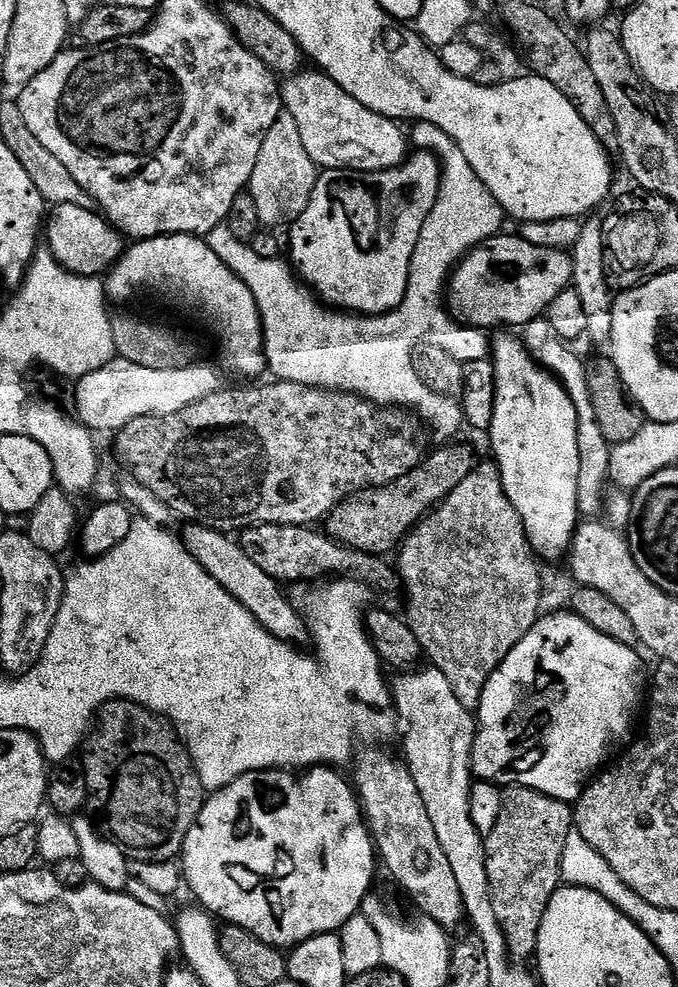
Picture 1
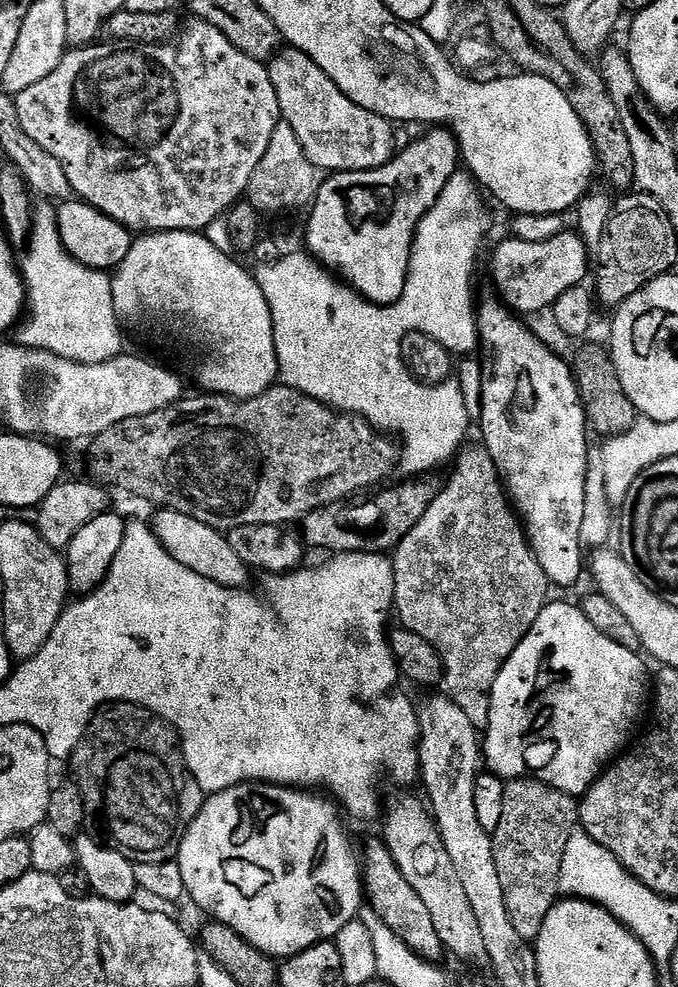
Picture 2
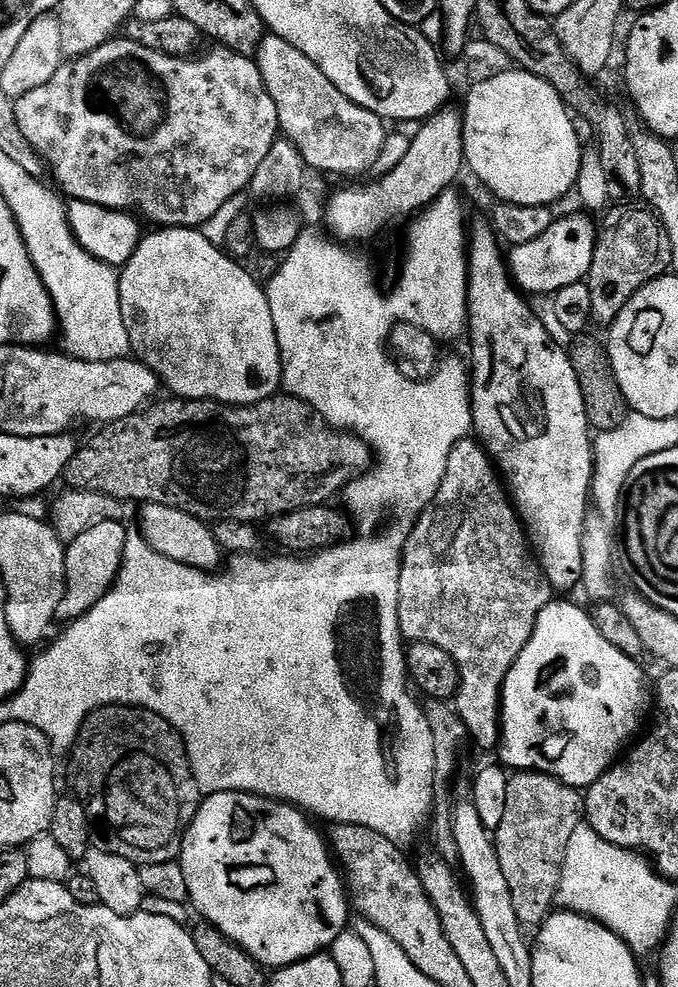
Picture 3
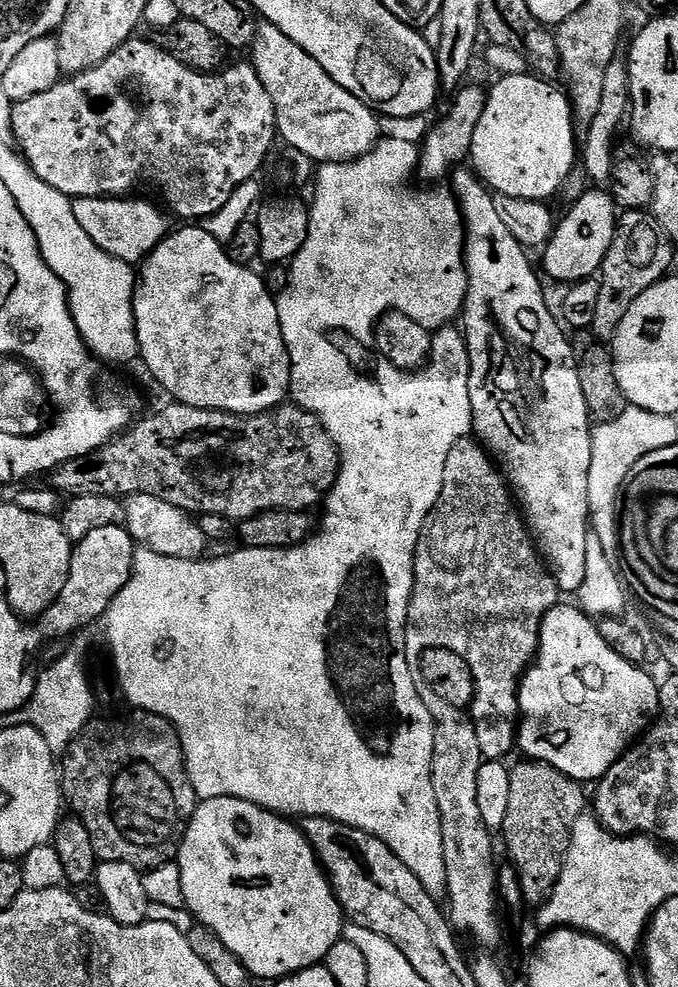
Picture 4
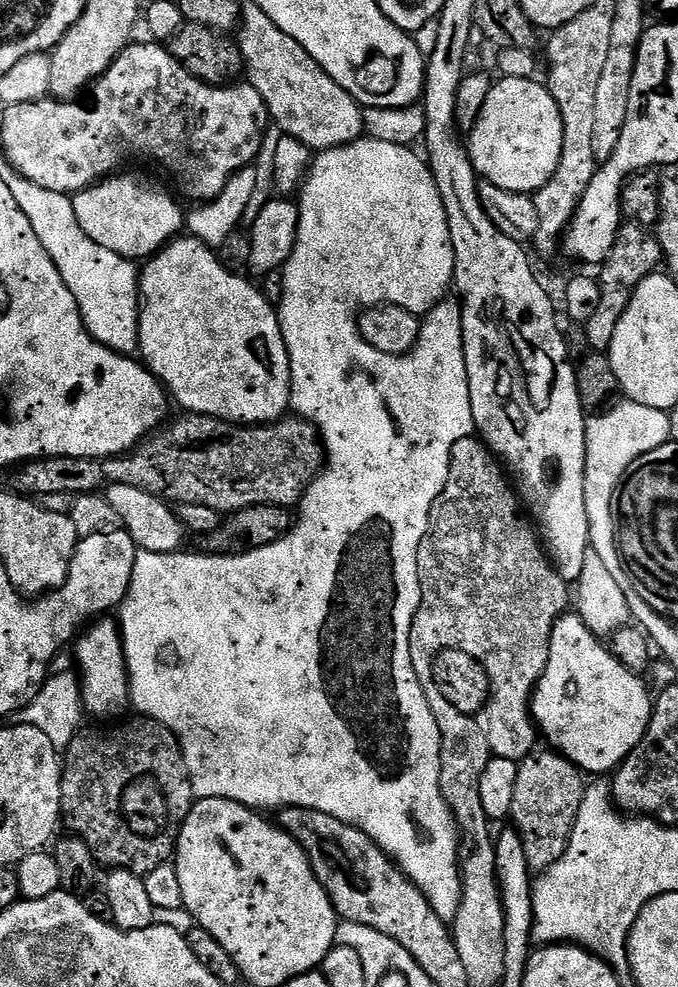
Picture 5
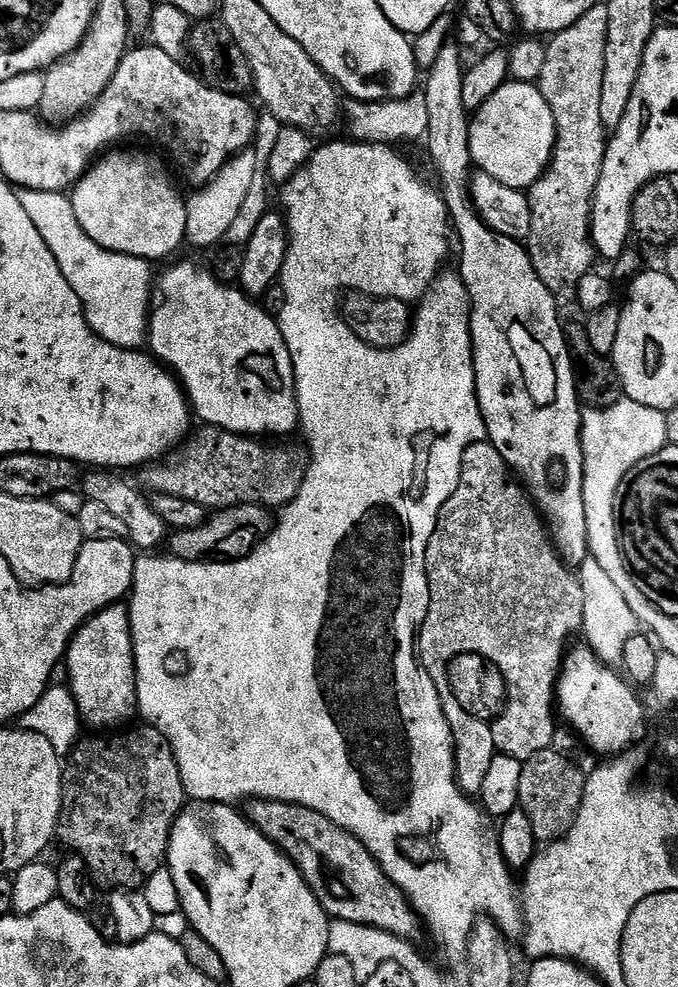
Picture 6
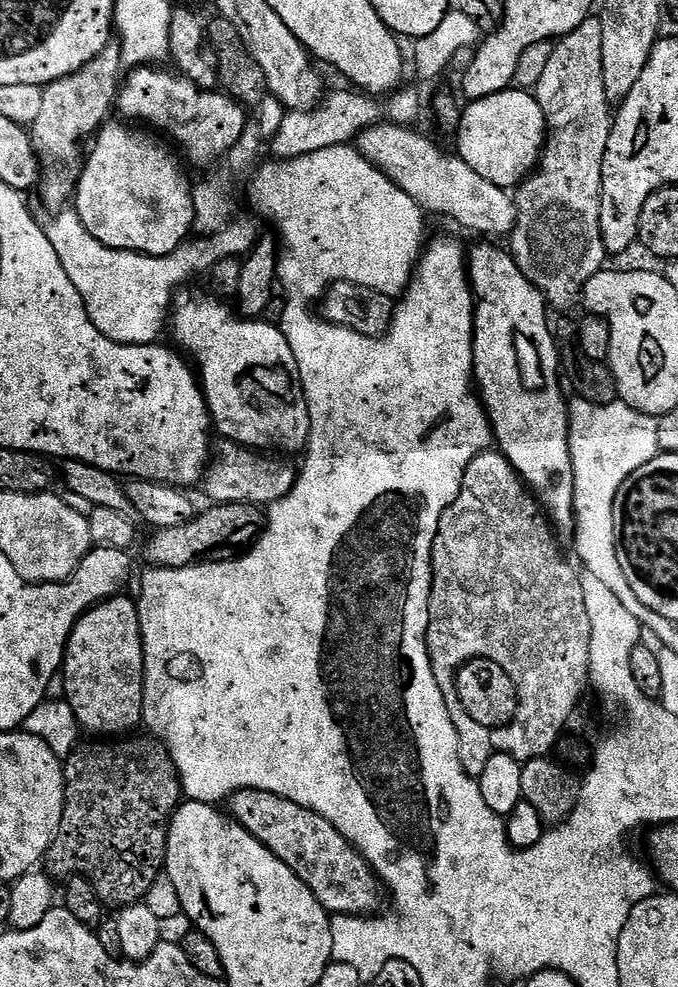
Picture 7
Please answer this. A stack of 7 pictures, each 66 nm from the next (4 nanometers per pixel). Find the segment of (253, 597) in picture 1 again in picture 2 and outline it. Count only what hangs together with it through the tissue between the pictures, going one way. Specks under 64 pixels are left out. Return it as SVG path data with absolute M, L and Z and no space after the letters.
M162 508L155 514L157 516L150 520L152 533L170 554L170 558L174 558L174 562L182 562L186 570L194 570L194 574L202 574L202 578L210 578L210 582L218 582L218 586L241 590L249 587L250 570L230 547L228 537L221 529L206 526L206 522L190 518L190 514L178 514L178 510Z

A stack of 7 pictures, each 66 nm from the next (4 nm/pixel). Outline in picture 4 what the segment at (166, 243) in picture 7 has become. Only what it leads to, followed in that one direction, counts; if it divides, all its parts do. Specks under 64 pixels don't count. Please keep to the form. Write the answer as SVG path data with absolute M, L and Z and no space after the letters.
M82 196L73 199L72 205L74 218L78 218L82 230L94 238L99 248L122 262L136 266L147 260L151 252L164 241L165 236L169 235L170 227L168 228L169 217L163 207L155 208L148 200L132 199Z

